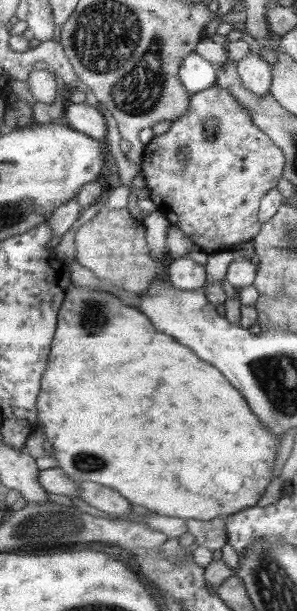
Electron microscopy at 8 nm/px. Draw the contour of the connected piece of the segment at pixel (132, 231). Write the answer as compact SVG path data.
M105 190L94 202L98 207L95 217L85 222L75 234L77 262L96 274L96 278L102 278L102 282L114 286L117 290L128 290L137 295L144 294L154 280L167 281L169 258L165 257L162 261L154 259L149 253L144 223L133 218L127 208L110 210L106 206L108 197L110 190Z

